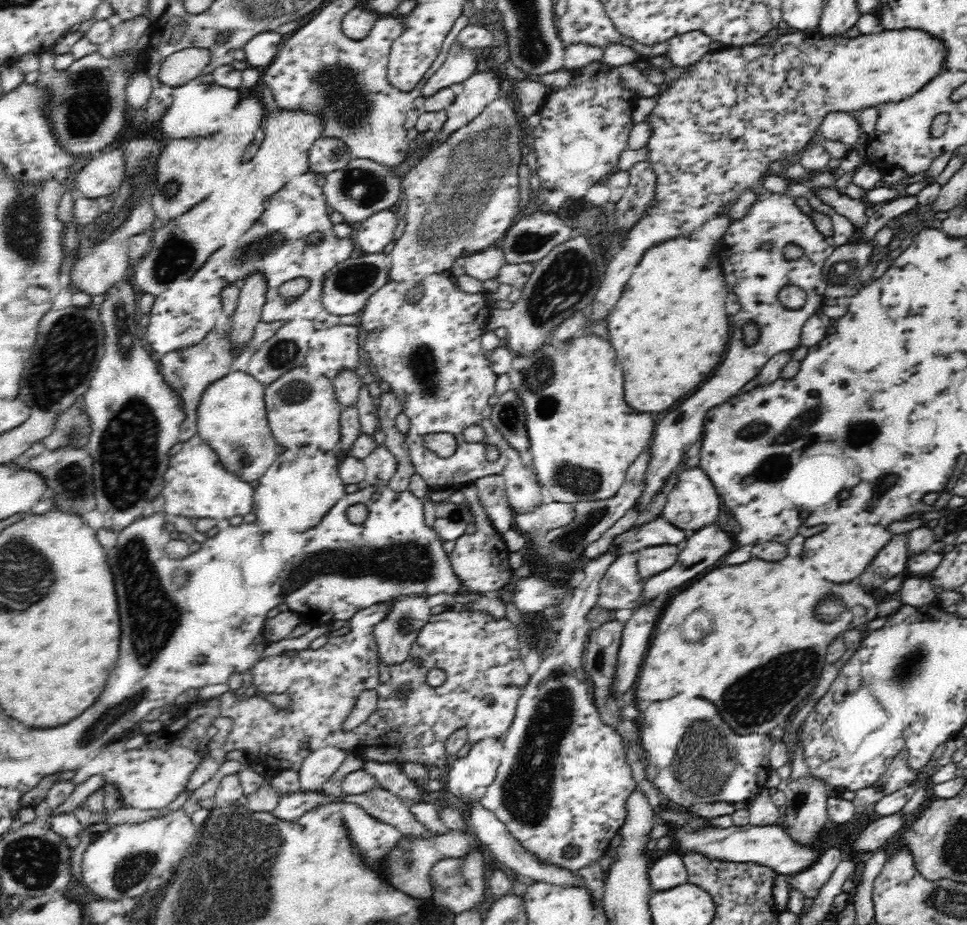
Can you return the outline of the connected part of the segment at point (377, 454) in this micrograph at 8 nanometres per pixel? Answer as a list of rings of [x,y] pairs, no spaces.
[[[383,444],[364,458],[363,463],[366,472],[365,481],[372,486],[389,485],[397,470],[397,459]]]

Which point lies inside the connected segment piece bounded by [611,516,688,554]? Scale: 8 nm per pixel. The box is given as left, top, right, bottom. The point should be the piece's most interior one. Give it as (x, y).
(659, 532)

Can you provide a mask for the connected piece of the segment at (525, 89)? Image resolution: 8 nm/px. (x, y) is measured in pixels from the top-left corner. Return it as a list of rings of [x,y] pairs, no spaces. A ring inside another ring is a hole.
[[[514,80],[514,82],[517,87],[517,94],[514,94],[517,103],[514,109],[518,112],[518,118],[529,119],[539,112],[548,94],[551,94],[552,88],[533,80]]]

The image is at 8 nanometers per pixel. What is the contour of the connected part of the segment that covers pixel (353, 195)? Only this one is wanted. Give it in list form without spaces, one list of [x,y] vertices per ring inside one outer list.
[[[352,158],[346,168],[325,173],[322,189],[331,212],[341,213],[344,222],[350,224],[357,224],[383,210],[395,209],[402,195],[400,176],[392,169],[367,158]]]

